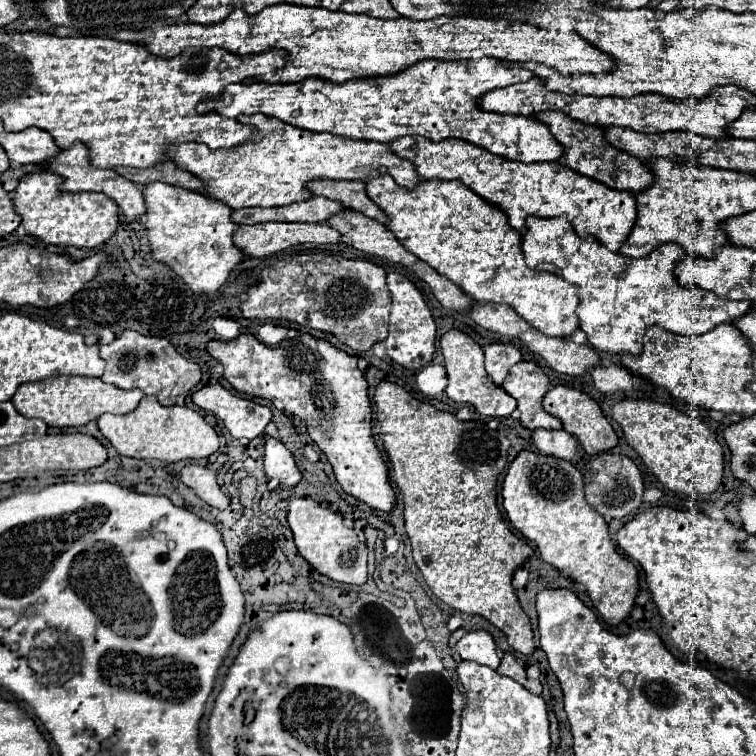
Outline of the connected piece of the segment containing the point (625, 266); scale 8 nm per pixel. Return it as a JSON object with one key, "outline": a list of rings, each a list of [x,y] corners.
{"outline":[[[533,216],[527,218],[527,232],[523,238],[525,238],[523,250],[525,250],[527,266],[537,268],[537,270],[547,270],[551,274],[561,276],[565,282],[579,286],[579,300],[581,302],[579,302],[575,312],[579,316],[581,330],[587,334],[589,344],[593,344],[597,350],[603,350],[603,352],[609,352],[615,356],[641,354],[643,334],[649,326],[661,326],[673,334],[701,336],[701,334],[717,328],[719,324],[735,322],[737,318],[745,316],[753,306],[753,302],[749,302],[749,300],[735,302],[735,300],[721,298],[713,292],[701,290],[701,288],[681,286],[677,282],[677,276],[675,276],[675,266],[681,260],[685,260],[685,256],[689,252],[681,250],[681,246],[677,246],[677,244],[659,246],[655,252],[651,252],[645,258],[625,258],[623,254],[615,254],[615,252],[607,250],[593,236],[579,236],[573,230],[573,224],[565,216],[549,218],[549,220],[533,218]]]}

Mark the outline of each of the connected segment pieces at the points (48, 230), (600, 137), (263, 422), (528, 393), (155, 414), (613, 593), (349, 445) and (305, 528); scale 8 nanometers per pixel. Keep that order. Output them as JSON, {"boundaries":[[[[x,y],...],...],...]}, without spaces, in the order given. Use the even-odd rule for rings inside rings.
{"boundaries":[[[[49,170],[25,174],[13,192],[15,210],[21,216],[23,228],[41,238],[45,244],[97,248],[105,244],[117,230],[119,208],[105,194],[97,192],[65,192],[61,190],[63,178]]],[[[545,112],[545,114],[537,114],[535,118],[549,126],[551,134],[565,148],[561,162],[565,166],[569,166],[571,170],[575,170],[577,174],[587,176],[591,180],[597,180],[609,188],[629,190],[629,192],[643,192],[651,186],[651,182],[655,182],[655,176],[651,174],[651,168],[645,162],[641,162],[635,156],[625,154],[625,152],[617,150],[615,146],[611,146],[609,142],[605,142],[603,128],[597,128],[593,124],[585,124],[585,122],[577,122],[561,112]]],[[[221,384],[199,388],[197,392],[193,392],[191,400],[195,406],[209,410],[217,418],[221,418],[233,438],[253,440],[271,420],[271,410],[267,406],[235,396]]],[[[517,362],[503,382],[503,390],[517,400],[517,408],[521,410],[521,424],[529,430],[547,428],[561,430],[561,422],[547,414],[541,406],[541,400],[547,392],[549,378],[535,362]]],[[[145,396],[139,406],[125,416],[103,414],[99,418],[99,430],[119,454],[131,458],[155,458],[163,462],[179,462],[189,458],[199,460],[211,456],[219,448],[217,432],[197,410],[191,410],[187,406],[165,408],[157,402],[155,396]]],[[[529,450],[519,452],[503,478],[503,508],[509,522],[537,544],[547,564],[587,588],[593,606],[607,624],[615,626],[629,614],[639,592],[637,568],[611,544],[607,522],[587,504],[581,472],[571,462]]],[[[239,334],[233,340],[211,340],[207,344],[207,352],[219,360],[225,368],[227,382],[247,394],[247,396],[261,396],[275,402],[275,408],[291,412],[299,416],[307,424],[307,432],[311,440],[319,446],[319,450],[327,456],[333,466],[335,478],[339,486],[355,496],[357,500],[365,502],[373,510],[393,510],[395,506],[395,492],[387,480],[387,466],[377,450],[371,434],[371,404],[367,398],[367,382],[363,372],[357,368],[357,356],[351,356],[339,348],[335,348],[329,340],[315,338],[311,334],[299,334],[297,338],[289,338],[287,344],[277,348],[265,346],[253,334]]],[[[293,498],[287,512],[289,526],[295,536],[299,554],[323,576],[345,582],[345,584],[365,584],[367,582],[367,546],[361,544],[353,528],[345,526],[343,518],[329,508],[315,504],[309,498]]]]}

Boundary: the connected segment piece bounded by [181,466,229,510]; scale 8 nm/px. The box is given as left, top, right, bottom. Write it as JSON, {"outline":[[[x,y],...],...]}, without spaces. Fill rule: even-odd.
{"outline":[[[185,466],[181,470],[181,482],[189,486],[203,502],[213,508],[225,510],[229,506],[229,496],[225,496],[215,480],[215,474],[203,466]]]}

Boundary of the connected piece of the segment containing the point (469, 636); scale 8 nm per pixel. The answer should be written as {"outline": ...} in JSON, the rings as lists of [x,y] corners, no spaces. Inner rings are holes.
{"outline":[[[469,630],[457,644],[455,650],[461,658],[485,664],[489,668],[497,668],[501,658],[497,654],[497,646],[493,636],[487,630]]]}

